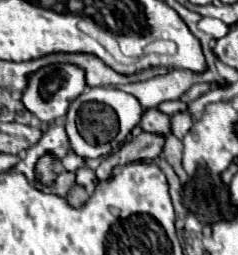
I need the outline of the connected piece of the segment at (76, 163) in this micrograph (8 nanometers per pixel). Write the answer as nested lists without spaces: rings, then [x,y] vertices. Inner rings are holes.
[[[69,152],[69,154],[67,154],[63,160],[61,160],[61,164],[63,164],[63,168],[65,168],[65,170],[71,170],[71,172],[75,172],[77,168],[85,166],[85,160],[83,160],[81,156],[77,156],[77,154]]]

